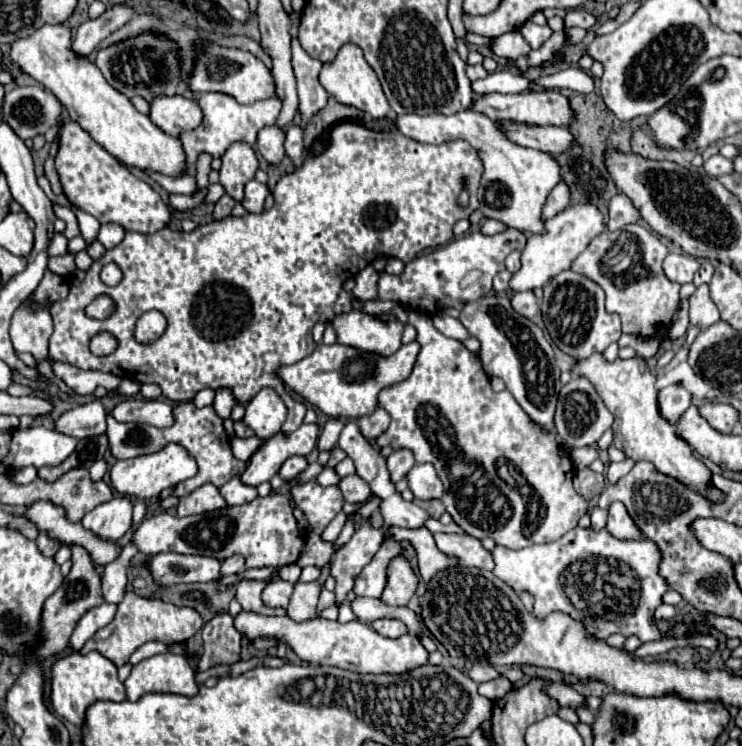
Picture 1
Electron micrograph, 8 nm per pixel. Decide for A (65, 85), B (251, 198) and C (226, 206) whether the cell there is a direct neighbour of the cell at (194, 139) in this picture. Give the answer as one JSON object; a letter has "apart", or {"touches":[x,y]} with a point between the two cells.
{"A":{"touches":[183,153]},"B":"apart","C":"apart"}

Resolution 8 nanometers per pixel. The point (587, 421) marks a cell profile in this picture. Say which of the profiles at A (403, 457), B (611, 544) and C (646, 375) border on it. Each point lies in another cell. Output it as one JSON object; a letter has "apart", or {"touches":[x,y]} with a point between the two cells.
{"A":"apart","B":"apart","C":{"touches":[599,396]}}

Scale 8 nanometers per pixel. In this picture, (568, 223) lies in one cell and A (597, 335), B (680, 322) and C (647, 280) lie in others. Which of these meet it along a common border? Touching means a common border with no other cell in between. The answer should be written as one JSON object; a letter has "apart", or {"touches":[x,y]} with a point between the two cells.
{"A":{"touches":[553,277]},"B":"apart","C":{"touches":[585,247]}}

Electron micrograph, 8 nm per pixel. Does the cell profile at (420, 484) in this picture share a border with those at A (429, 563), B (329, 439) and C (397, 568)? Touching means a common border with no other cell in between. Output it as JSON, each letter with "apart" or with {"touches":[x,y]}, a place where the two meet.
{"A":"apart","B":"apart","C":"apart"}

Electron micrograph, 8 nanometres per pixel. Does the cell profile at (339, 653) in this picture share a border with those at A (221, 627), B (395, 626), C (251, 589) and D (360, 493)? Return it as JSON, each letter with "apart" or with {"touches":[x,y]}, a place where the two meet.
{"A":{"touches":[234,627]},"B":{"touches":[384,635]},"C":{"touches":[263,612]},"D":"apart"}

